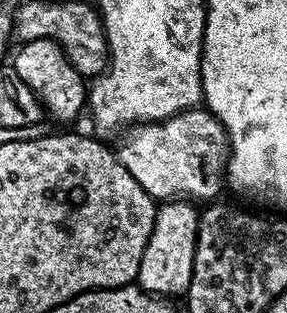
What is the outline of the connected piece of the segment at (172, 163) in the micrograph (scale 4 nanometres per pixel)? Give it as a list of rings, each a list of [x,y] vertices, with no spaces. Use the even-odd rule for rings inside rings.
[[[204,106],[190,107],[170,119],[138,122],[120,139],[121,144],[115,147],[117,158],[154,201],[213,201],[218,198],[221,187],[223,191],[229,161],[229,135]]]

